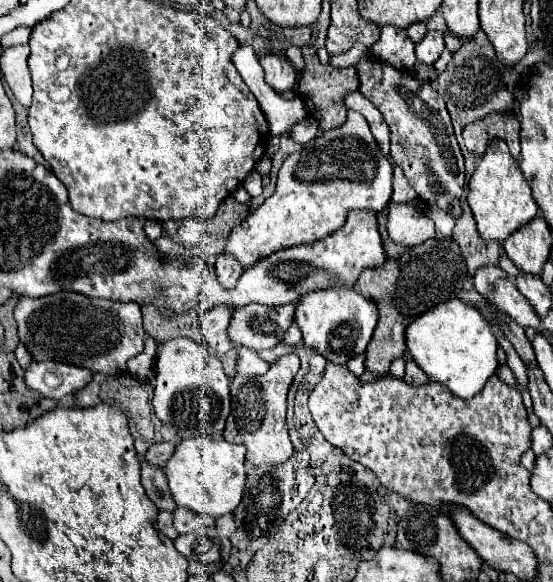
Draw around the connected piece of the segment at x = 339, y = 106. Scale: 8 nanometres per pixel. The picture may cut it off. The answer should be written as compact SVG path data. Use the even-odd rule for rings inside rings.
M303 45L303 59L305 59L305 67L299 73L299 81L297 81L297 89L299 95L307 107L307 113L317 121L321 131L327 129L335 129L341 127L341 123L345 123L347 117L347 107L345 107L345 95L357 91L359 83L357 83L357 73L353 67L343 67L343 69L335 69L329 65L321 65L315 49L311 45Z

